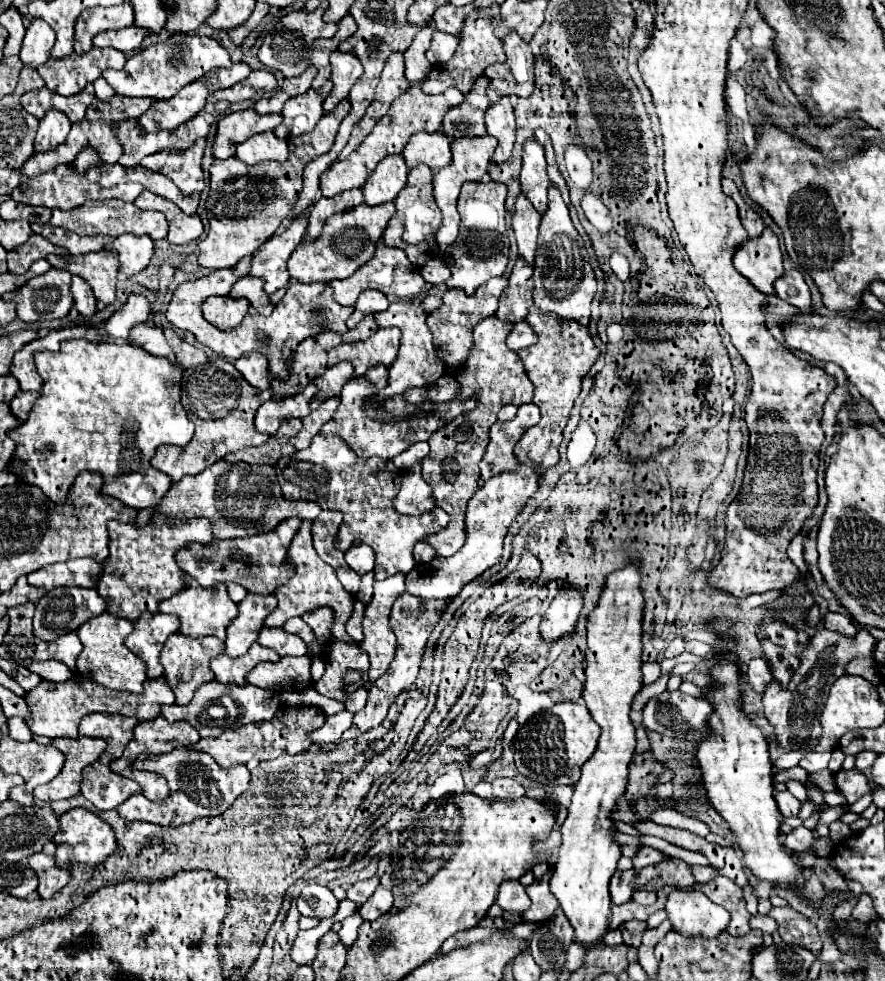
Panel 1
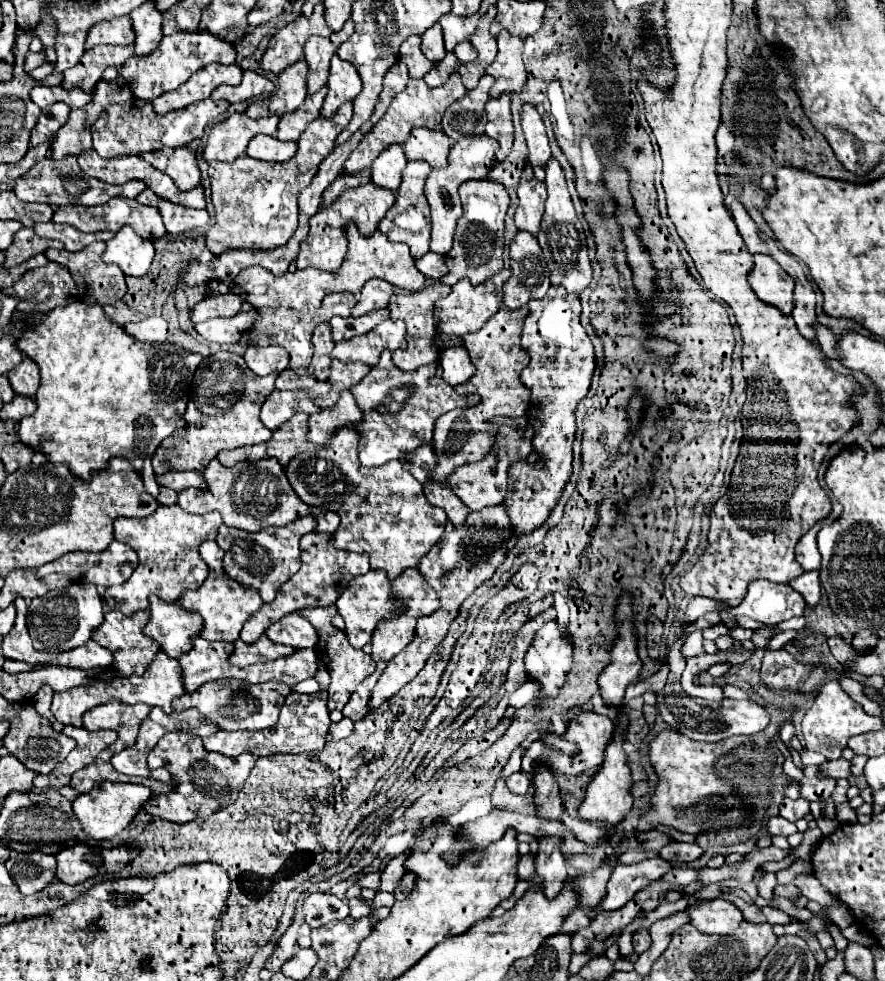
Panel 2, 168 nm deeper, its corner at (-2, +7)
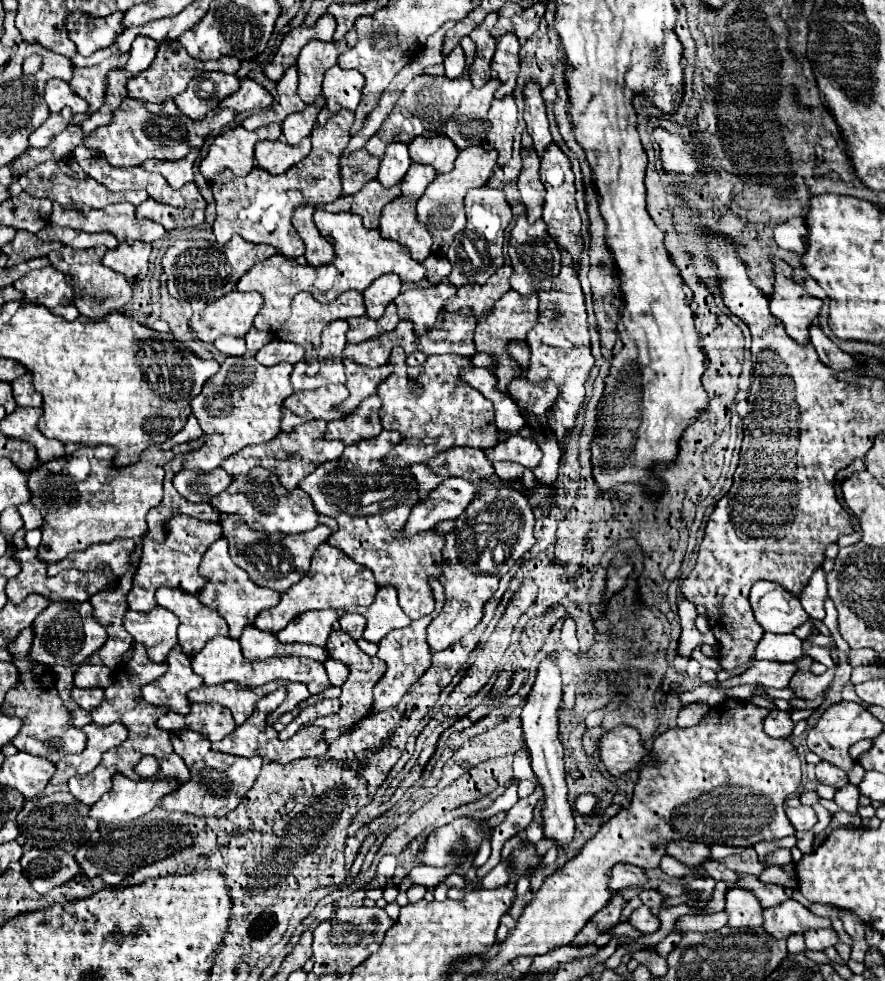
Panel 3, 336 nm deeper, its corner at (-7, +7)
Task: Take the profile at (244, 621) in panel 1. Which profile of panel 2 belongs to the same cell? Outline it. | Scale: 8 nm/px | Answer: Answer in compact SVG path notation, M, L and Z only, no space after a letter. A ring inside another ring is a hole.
M309 532L301 538L301 568L297 574L293 574L277 592L277 598L271 604L263 604L255 614L249 616L249 620L243 624L243 630L239 634L239 638L245 644L253 644L255 640L259 640L259 636L279 618L283 618L285 614L299 610L303 606L311 606L311 604L331 604L339 598L339 594L343 592L343 588L347 588L347 582L351 582L351 578L365 574L369 570L369 558L367 554L355 554L355 552L347 552L347 550L337 550L329 544L329 534L317 534L317 532Z

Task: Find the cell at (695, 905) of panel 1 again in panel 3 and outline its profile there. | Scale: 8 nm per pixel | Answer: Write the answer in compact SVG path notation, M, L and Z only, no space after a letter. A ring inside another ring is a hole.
M734 888L726 894L726 914L730 916L728 926L732 928L756 928L764 924L760 900L746 888Z

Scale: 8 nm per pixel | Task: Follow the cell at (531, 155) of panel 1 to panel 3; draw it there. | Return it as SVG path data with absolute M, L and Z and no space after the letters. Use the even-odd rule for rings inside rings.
M528 82L524 88L524 120L526 130L530 132L534 140L534 148L538 156L544 154L544 148L552 142L550 130L548 130L548 118L546 118L546 106L540 96L540 86L536 82Z

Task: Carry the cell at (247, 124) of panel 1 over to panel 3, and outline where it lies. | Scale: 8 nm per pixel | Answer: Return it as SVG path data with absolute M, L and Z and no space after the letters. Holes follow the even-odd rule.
M270 124L254 132L244 130L242 126L228 130L212 140L208 156L200 162L200 172L206 182L212 182L224 168L232 170L236 176L246 176L254 168L254 146L260 140L280 138L280 124Z

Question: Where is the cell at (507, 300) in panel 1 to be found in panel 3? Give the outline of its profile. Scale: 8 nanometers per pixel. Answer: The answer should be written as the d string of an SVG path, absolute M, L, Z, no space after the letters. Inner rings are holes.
M526 212L520 214L512 232L510 232L508 256L510 256L512 268L514 268L510 284L516 292L520 292L522 296L530 296L530 294L538 294L540 290L552 288L552 280L560 272L560 252L558 252L556 240L548 234L544 220L528 222Z

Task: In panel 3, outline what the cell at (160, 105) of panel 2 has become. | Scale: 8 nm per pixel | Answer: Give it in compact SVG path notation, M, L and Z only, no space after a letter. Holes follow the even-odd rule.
M204 72L198 78L192 78L186 92L176 96L176 106L192 120L204 120L206 112L218 108L220 100L236 92L238 78L224 72Z

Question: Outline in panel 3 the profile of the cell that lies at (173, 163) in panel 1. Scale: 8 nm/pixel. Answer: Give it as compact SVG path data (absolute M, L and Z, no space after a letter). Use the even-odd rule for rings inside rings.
M182 158L182 160L146 160L142 164L148 172L162 174L172 188L182 188L184 184L194 180L194 166Z

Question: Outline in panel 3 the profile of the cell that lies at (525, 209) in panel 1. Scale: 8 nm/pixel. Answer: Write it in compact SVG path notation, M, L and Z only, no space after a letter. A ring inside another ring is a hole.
M522 132L522 170L518 176L518 190L524 194L526 214L528 220L540 220L542 218L542 202L544 202L544 184L538 178L540 158L532 146L530 134Z

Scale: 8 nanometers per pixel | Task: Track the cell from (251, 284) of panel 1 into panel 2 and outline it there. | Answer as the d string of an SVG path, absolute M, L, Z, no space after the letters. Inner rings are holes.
M353 224L347 226L347 238L349 238L347 260L343 262L343 266L337 272L319 272L315 268L309 268L309 270L297 270L293 274L285 272L283 276L277 278L277 276L271 276L271 272L267 272L263 266L251 266L235 278L235 282L231 284L231 292L245 294L247 300L255 308L285 306L285 308L301 310L303 306L315 306L317 308L321 304L321 300L333 292L357 294L363 288L363 284L371 278L387 280L395 288L401 288L407 292L415 292L415 290L421 290L425 286L425 276L415 268L415 260L411 258L407 244L389 242L387 236L383 236L383 232L379 232L379 230L373 236L365 238L357 232L357 228Z

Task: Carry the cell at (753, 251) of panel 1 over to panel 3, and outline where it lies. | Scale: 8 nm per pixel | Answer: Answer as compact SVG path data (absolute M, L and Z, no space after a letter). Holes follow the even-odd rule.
M776 272L774 294L770 298L770 312L782 320L790 338L798 344L810 342L810 328L814 326L822 308L822 300L808 296L808 292L786 278L784 274Z

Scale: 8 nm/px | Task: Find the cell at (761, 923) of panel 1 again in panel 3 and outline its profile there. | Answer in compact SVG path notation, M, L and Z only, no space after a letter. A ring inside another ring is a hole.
M786 900L774 908L764 910L764 930L778 940L792 934L804 934L810 928L832 928L832 922L812 914L796 900Z

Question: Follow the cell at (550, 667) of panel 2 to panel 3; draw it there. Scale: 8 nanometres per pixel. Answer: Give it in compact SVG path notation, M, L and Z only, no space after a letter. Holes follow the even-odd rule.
M548 656L540 662L540 670L534 682L534 688L528 696L528 702L522 710L522 730L524 730L524 740L532 758L532 770L536 778L540 780L544 788L544 808L542 808L542 818L544 818L544 836L554 838L558 846L570 844L574 836L574 816L572 808L568 804L568 788L566 788L566 772L564 772L564 748L558 740L558 712L560 712L560 702L562 702L562 678L558 670L556 656Z

